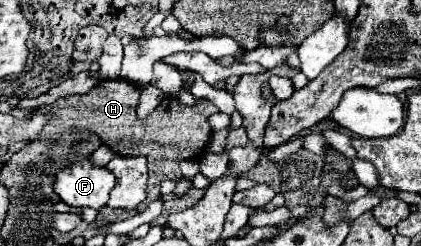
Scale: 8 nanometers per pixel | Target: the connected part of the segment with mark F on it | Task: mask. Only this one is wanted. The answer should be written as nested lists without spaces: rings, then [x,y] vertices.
[[[89,157],[67,165],[55,175],[53,189],[59,199],[71,207],[101,209],[107,205],[109,191],[115,187],[115,175],[95,165]]]

